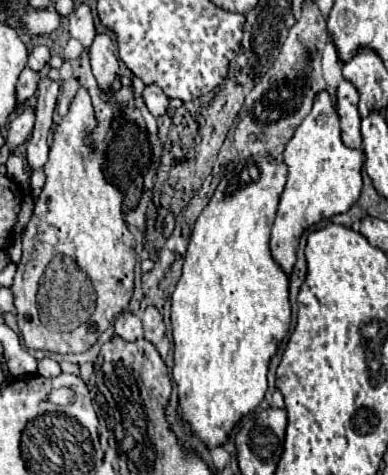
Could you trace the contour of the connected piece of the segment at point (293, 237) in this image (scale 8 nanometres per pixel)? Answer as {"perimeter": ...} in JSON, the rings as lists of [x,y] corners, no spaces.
{"perimeter":[[[322,91],[316,95],[310,115],[300,123],[284,151],[284,163],[288,165],[288,181],[280,197],[278,215],[272,227],[270,249],[276,263],[286,273],[290,273],[296,263],[296,249],[302,233],[322,219],[346,213],[360,197],[362,189],[364,153],[342,143],[338,113],[328,93]]]}

